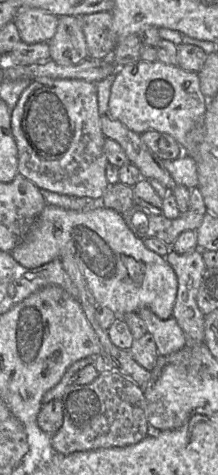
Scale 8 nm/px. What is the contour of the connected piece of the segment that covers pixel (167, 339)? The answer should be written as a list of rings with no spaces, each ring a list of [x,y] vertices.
[[[141,308],[136,313],[146,324],[148,333],[154,337],[159,355],[170,355],[187,344],[187,336],[174,317],[160,319],[148,308]]]

